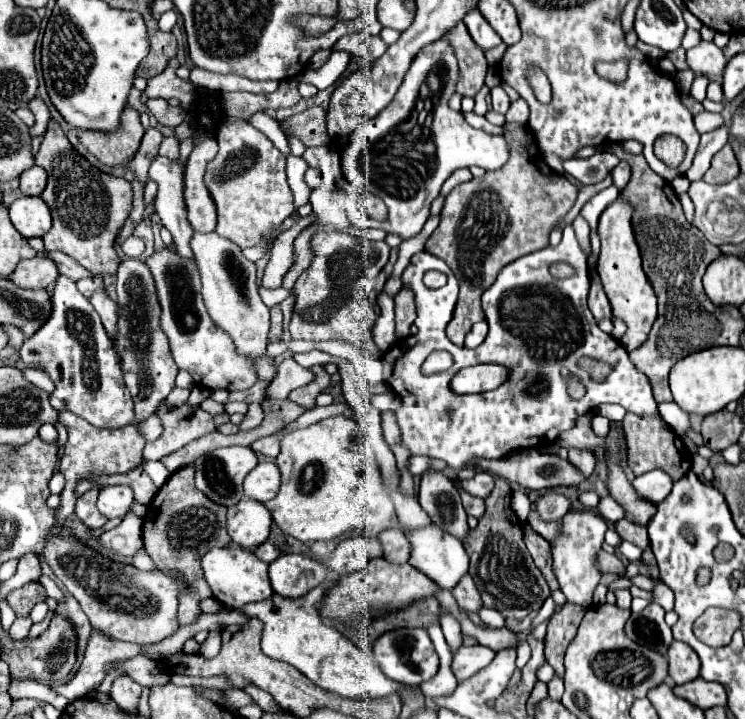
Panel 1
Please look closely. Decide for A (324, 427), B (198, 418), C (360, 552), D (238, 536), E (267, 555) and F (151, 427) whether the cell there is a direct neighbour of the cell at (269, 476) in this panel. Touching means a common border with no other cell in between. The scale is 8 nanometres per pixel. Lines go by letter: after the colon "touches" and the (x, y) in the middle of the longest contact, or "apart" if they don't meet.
A: touches (280, 481)
B: apart
C: apart
D: touches (254, 499)
E: apart
F: apart

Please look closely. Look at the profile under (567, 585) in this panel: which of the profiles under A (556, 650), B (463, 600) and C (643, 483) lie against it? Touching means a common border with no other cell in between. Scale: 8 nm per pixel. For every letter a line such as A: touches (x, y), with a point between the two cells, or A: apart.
A: touches (576, 604)
B: apart
C: apart

